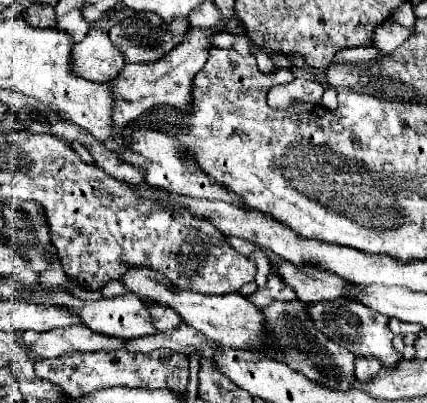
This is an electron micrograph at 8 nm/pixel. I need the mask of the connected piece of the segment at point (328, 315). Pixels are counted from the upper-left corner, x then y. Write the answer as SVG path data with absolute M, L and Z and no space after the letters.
M340 298L340 300L322 300L316 304L308 304L308 316L312 316L312 322L318 332L328 336L328 340L348 348L356 356L376 356L382 366L396 366L402 358L396 354L392 346L394 334L388 330L388 318L380 316L378 312L372 312L370 308L364 308L362 304Z

